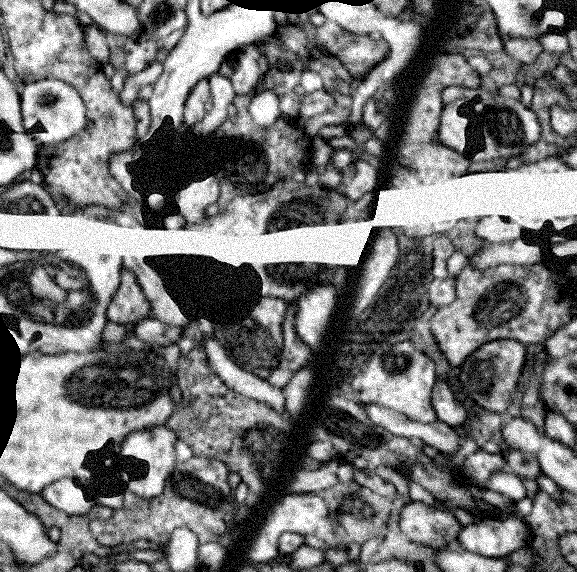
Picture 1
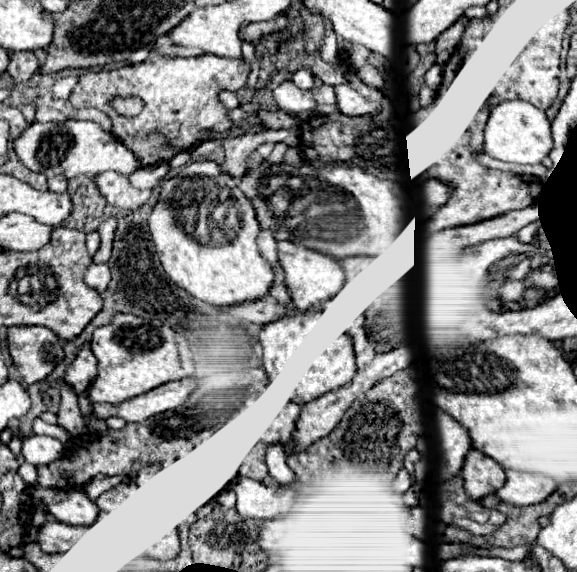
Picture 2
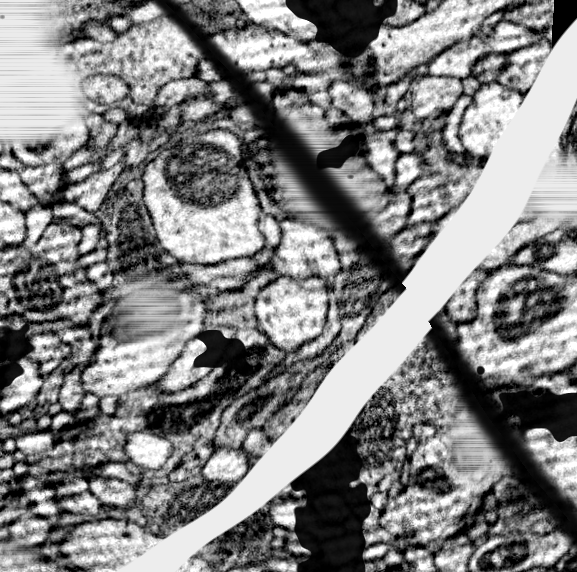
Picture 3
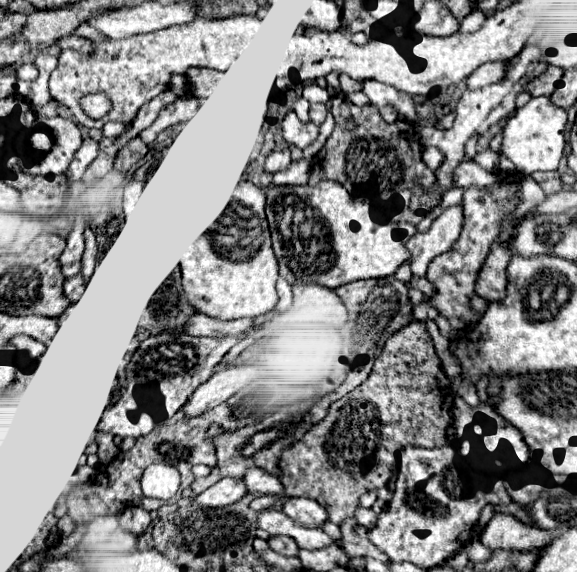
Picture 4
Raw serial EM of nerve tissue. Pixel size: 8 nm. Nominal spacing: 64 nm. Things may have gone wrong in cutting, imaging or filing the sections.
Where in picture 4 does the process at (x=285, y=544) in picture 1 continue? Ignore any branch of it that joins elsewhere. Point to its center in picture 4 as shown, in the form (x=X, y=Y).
(x=283, y=546)

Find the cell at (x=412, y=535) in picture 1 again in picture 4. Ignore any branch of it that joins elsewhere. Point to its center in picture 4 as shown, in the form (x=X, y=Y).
(x=137, y=521)

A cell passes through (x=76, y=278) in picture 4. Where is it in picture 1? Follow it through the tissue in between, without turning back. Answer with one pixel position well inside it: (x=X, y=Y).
(x=441, y=292)

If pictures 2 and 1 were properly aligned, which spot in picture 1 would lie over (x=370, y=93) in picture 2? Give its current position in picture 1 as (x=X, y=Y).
(x=246, y=93)

